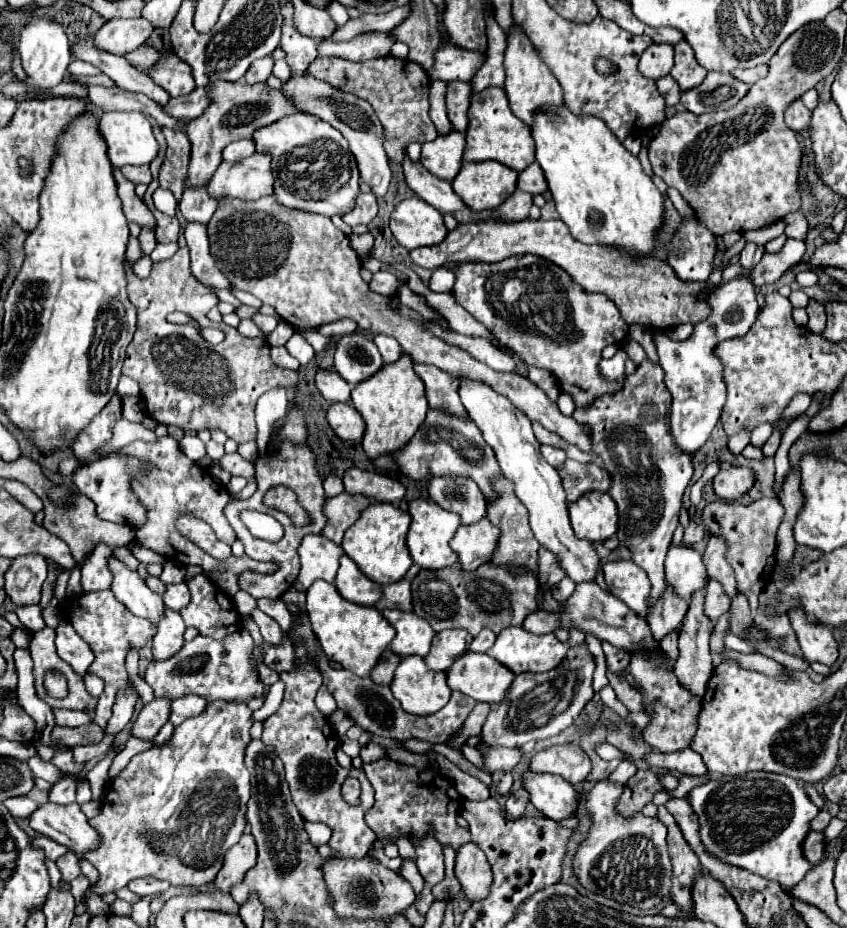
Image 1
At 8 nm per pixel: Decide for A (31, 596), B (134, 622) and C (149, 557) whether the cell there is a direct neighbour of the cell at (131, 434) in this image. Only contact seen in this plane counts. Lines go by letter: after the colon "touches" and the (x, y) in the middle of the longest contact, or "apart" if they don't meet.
A: apart
B: apart
C: apart

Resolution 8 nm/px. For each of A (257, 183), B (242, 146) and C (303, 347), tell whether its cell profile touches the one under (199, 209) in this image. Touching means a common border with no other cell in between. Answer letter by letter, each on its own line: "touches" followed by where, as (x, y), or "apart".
A: touches (210, 193)
B: apart
C: apart

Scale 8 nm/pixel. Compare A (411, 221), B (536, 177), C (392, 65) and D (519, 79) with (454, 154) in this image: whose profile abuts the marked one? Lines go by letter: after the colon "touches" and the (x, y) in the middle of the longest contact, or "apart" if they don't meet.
A: apart
B: apart
C: touches (431, 140)
D: apart

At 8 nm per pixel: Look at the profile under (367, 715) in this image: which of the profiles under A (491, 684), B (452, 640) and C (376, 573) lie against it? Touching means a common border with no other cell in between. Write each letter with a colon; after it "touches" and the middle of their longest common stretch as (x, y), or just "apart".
A: touches (465, 694)
B: apart
C: apart

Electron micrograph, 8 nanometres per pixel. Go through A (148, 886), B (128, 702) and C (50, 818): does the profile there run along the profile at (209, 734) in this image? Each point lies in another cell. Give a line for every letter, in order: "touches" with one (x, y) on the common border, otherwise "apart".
A: touches (153, 877)
B: apart
C: touches (95, 833)

